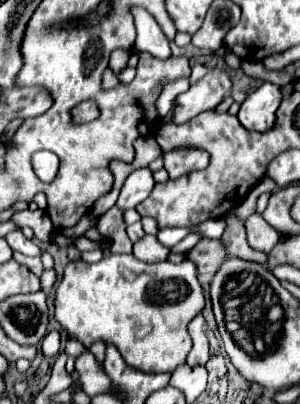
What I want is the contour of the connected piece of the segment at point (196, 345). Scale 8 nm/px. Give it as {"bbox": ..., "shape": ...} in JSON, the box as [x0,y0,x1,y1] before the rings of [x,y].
{"bbox":[187,315,209,367],"shape":[[[197,315],[191,323],[189,323],[189,333],[193,337],[193,349],[187,355],[187,365],[189,367],[197,367],[197,365],[205,365],[209,361],[209,341],[205,335],[205,319],[203,315]]]}

